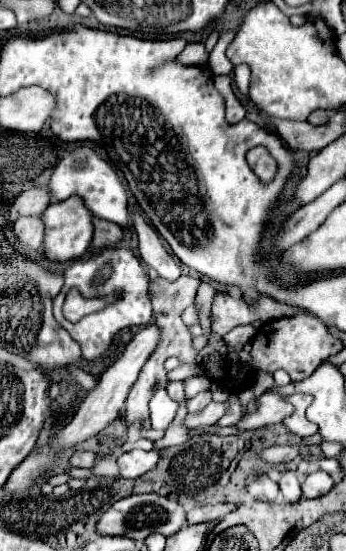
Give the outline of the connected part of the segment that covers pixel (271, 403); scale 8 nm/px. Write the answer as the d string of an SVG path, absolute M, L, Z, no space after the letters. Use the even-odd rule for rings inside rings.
M265 392L253 404L251 402L247 404L247 410L245 410L243 418L235 424L235 428L237 430L255 430L261 426L277 424L291 412L293 412L293 408L291 408L291 404L287 404L283 400L283 396Z

